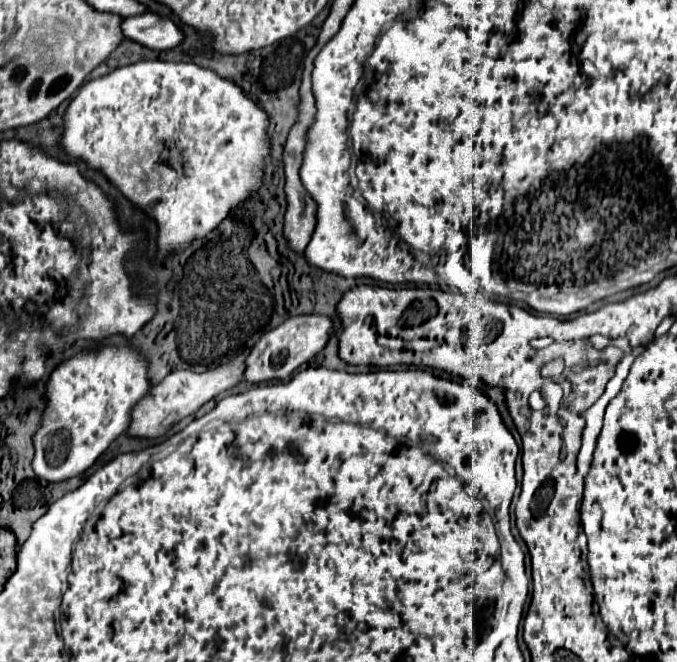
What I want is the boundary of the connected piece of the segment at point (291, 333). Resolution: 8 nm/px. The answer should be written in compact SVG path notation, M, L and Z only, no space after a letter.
M300 315L300 317L288 317L280 327L266 331L260 341L252 347L250 355L244 361L244 373L242 381L248 385L272 381L272 379L286 379L290 377L302 363L312 359L318 351L324 349L328 343L332 329L332 321L324 315Z

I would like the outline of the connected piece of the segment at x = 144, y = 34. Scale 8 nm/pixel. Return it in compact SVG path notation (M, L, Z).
M142 13L138 17L126 17L122 19L120 29L126 39L140 43L148 49L158 49L158 51L172 49L184 39L182 31L170 19L158 17L156 13Z

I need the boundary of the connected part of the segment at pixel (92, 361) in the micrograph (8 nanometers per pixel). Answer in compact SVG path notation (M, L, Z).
M104 347L100 351L84 351L58 365L46 385L48 407L44 411L42 427L34 435L34 473L44 481L58 483L76 477L92 467L94 461L108 449L108 445L126 431L130 423L130 409L150 391L146 371L146 359L130 347Z

